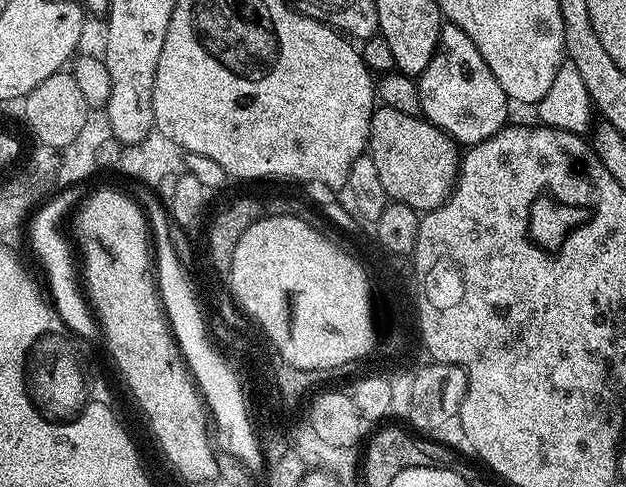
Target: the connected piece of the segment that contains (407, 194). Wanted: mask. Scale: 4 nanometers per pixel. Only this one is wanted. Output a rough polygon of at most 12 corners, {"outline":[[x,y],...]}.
{"outline":[[378,106],[367,151],[390,200],[424,213],[453,194],[459,147]]}

